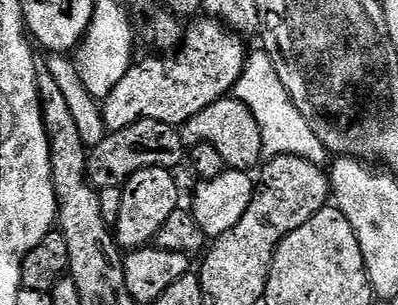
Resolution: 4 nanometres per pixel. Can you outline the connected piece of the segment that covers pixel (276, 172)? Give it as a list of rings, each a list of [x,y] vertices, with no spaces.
[[[278,154],[269,162],[272,163],[259,171],[260,178],[258,174],[250,208],[244,213],[246,216],[258,216],[268,224],[292,224],[297,230],[329,205],[330,178],[324,166],[315,166],[310,160],[293,154]]]

